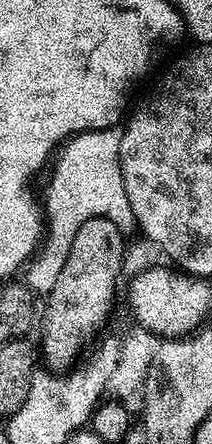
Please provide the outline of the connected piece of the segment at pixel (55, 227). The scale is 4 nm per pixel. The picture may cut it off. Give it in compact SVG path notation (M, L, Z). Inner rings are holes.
M113 125L101 131L80 132L79 135L66 140L56 153L55 163L52 165L53 177L49 180L45 200L43 196L47 237L34 261L33 267L36 267L24 280L34 294L47 294L53 289L55 281L63 271L63 262L67 262L71 241L75 238L79 226L83 226L83 222L102 216L115 222L115 226L122 230L134 225L131 202L127 202L127 190L123 186L119 158L119 146L122 145L124 133L122 125Z

